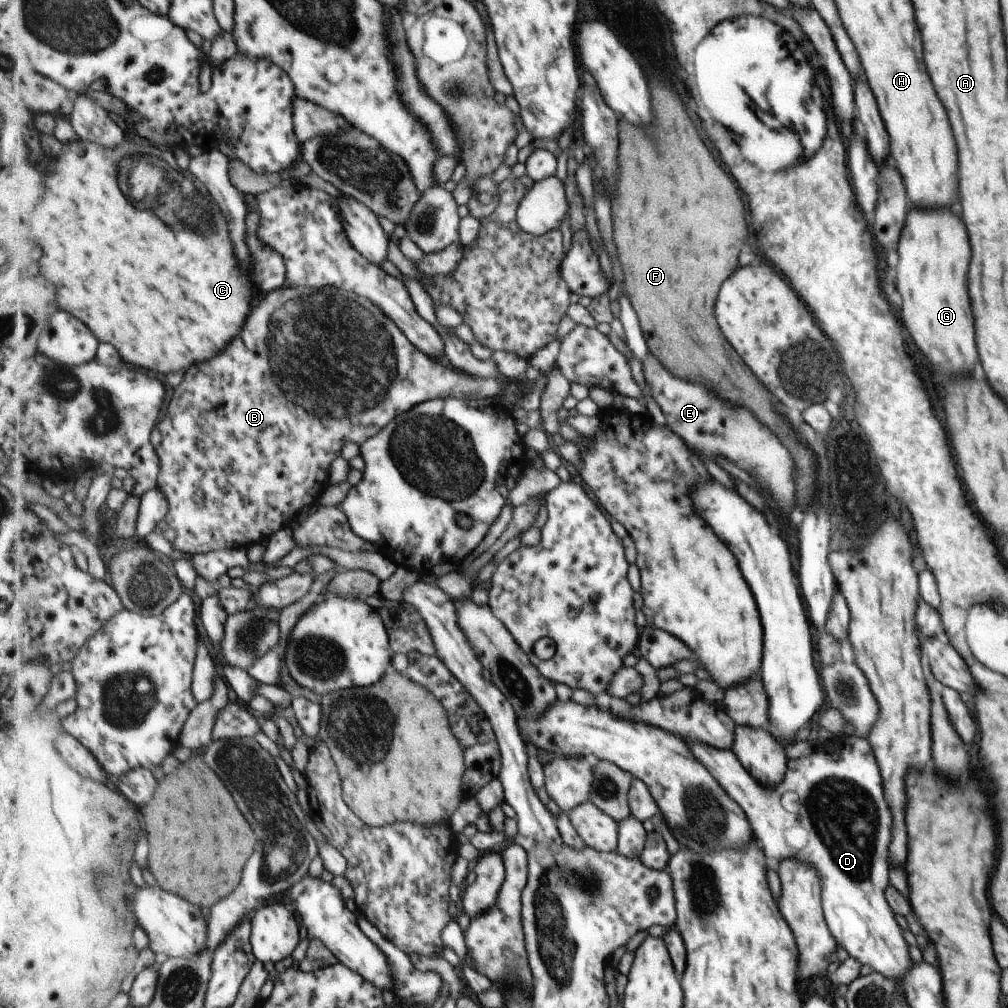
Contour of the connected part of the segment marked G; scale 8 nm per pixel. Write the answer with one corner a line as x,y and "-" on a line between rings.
911,208
905,216
905,224
897,242
897,264
895,264
895,288
901,296
901,320
907,326
909,336
917,348
941,370
955,374
971,374
983,378
975,336
973,336
973,318
967,298
967,264
969,264
969,244
963,222
951,214
949,208

